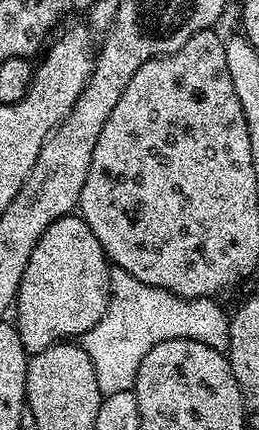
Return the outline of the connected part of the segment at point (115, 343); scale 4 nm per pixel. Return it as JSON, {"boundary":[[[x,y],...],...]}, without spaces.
{"boundary":[[[111,269],[107,310],[103,318],[80,337],[80,345],[88,352],[92,368],[96,368],[100,392],[105,396],[133,390],[140,360],[144,360],[156,344],[164,344],[164,340],[200,340],[200,344],[208,344],[208,348],[229,351],[231,315],[225,314],[218,304],[212,298],[181,298],[162,288],[152,288],[152,284],[136,280],[136,276],[128,272]]]}

